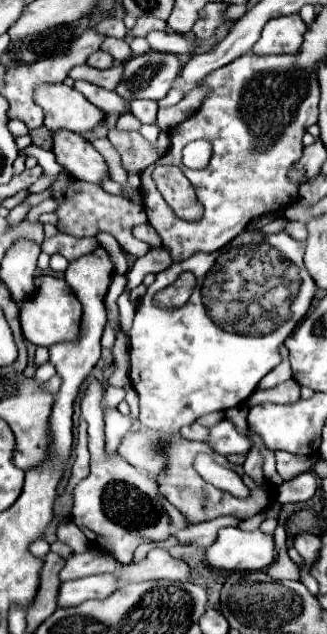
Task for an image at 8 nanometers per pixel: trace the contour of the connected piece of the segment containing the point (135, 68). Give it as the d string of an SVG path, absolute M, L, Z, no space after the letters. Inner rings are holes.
M151 51L127 61L123 81L117 85L117 93L127 101L131 99L157 101L167 95L179 73L181 59L177 55Z

